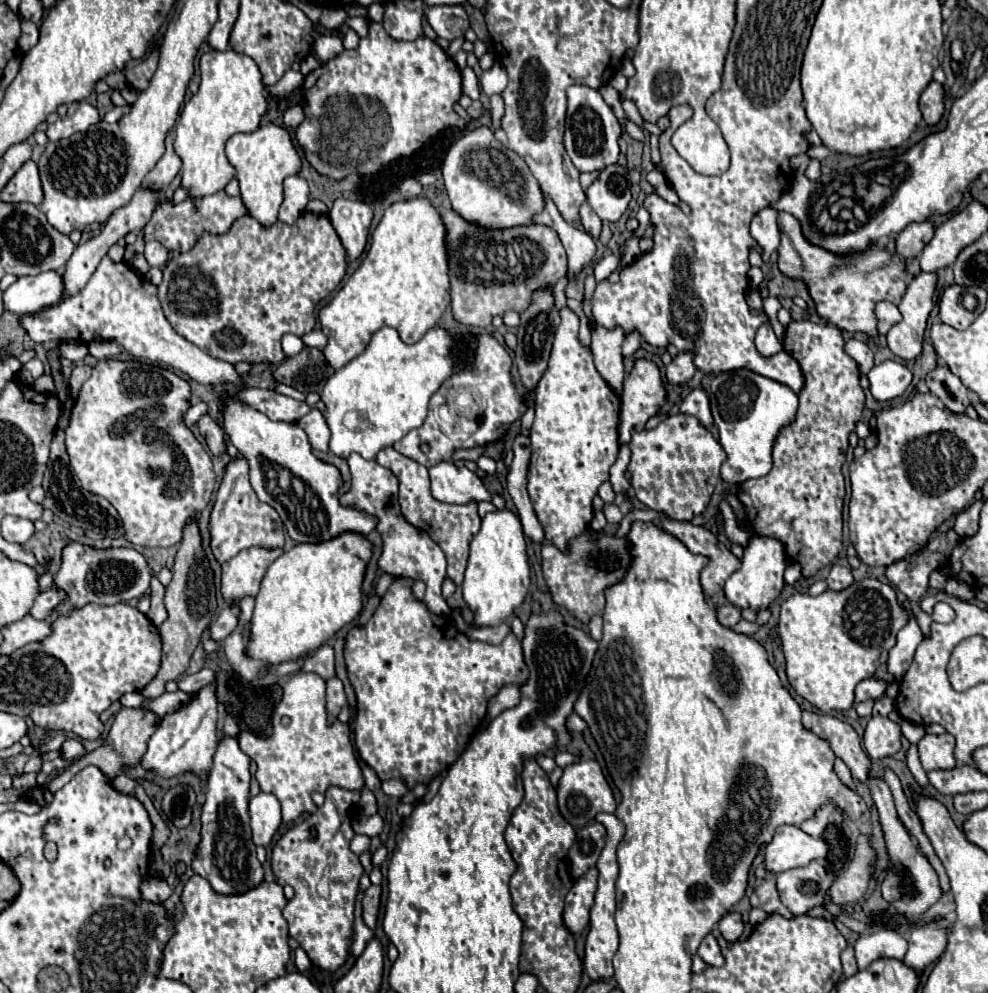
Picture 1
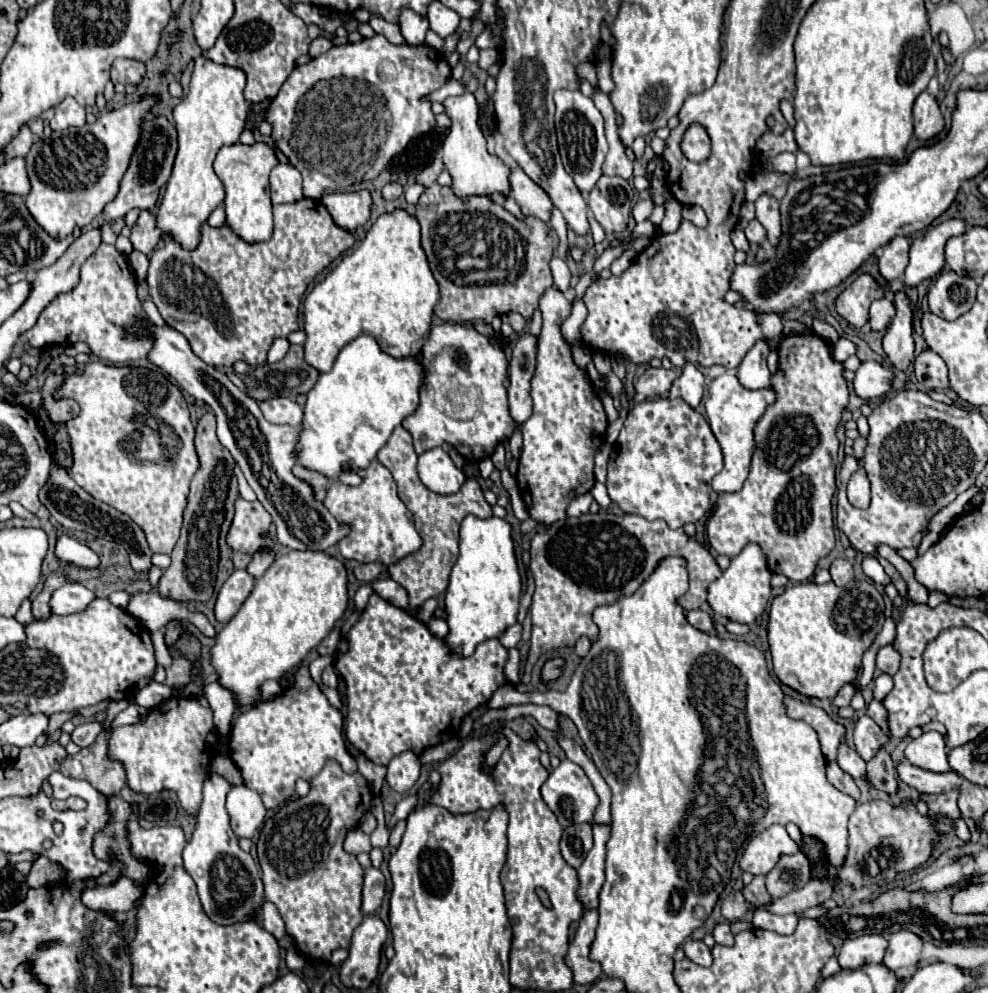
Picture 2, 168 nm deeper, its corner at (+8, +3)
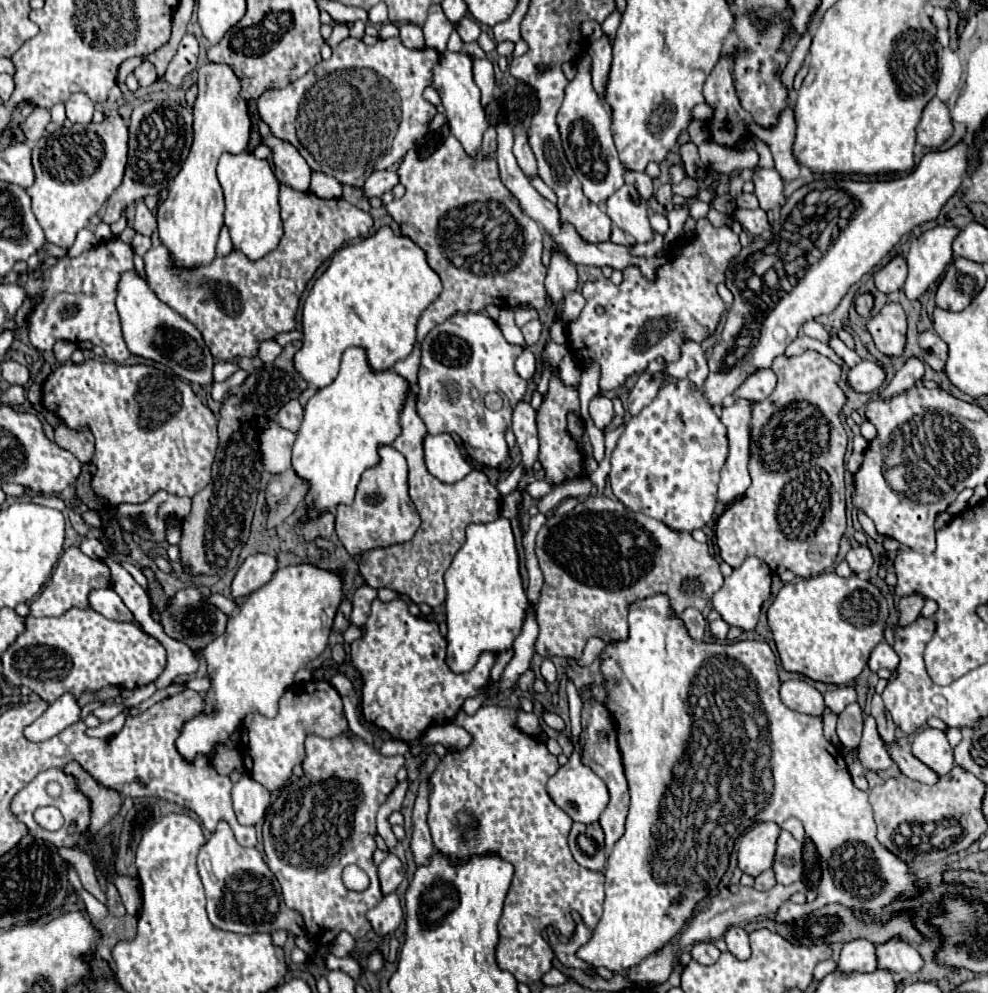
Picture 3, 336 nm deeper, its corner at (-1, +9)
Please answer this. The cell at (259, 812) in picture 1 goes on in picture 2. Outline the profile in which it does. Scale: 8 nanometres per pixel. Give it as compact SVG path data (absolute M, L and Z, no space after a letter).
M246 785L232 787L226 799L226 809L230 815L232 831L238 837L252 839L264 825L266 807L260 801L260 795L254 789L248 789Z

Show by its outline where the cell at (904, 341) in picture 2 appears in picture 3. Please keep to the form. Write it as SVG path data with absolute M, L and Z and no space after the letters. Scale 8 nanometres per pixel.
M909 359L897 371L897 375L891 379L891 383L887 385L887 389L882 390L881 396L883 399L887 399L899 395L899 393L911 389L921 379L923 379L923 363L919 359Z

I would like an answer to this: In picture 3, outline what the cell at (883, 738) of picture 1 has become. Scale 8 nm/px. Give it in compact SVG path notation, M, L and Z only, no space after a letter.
M869 715L865 717L865 727L863 727L863 737L861 743L857 747L857 759L861 761L861 765L869 771L881 771L881 769L889 769L893 765L883 739L877 733L877 725L875 719Z

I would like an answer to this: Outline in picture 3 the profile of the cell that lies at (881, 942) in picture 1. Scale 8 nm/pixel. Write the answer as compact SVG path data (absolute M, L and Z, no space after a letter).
M855 939L843 945L841 957L837 961L841 973L869 973L877 969L875 945L865 939Z

